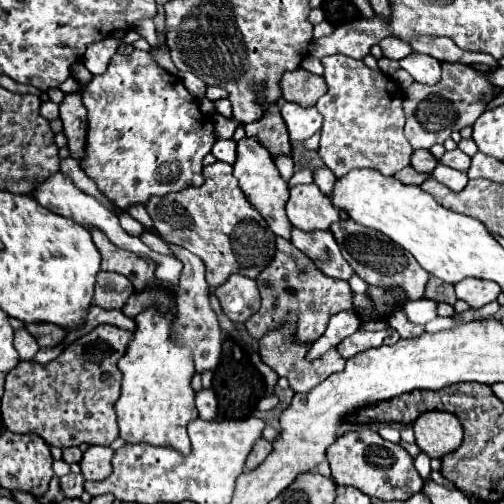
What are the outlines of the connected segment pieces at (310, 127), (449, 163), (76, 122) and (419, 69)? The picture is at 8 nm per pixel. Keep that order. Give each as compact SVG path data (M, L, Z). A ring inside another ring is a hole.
M280 103L280 115L286 123L290 141L306 141L320 131L322 117L316 107L300 107L296 103Z
M454 149L454 151L446 151L446 153L440 157L438 163L446 165L446 167L452 167L452 169L458 169L458 171L468 171L468 167L470 167L470 157L468 157L466 153L462 153L460 149Z
M80 93L66 95L60 103L60 121L64 125L64 135L68 139L70 155L80 161L86 137L86 109L80 101Z
M414 53L408 55L404 59L400 59L400 67L406 69L414 81L422 83L422 85L436 85L440 81L440 61L424 55L424 53Z

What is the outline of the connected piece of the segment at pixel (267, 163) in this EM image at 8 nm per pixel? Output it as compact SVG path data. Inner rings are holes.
M244 137L238 141L238 159L234 163L234 177L240 183L240 189L244 191L248 203L260 211L266 225L272 229L274 235L290 239L292 225L288 225L286 217L286 201L288 201L288 183L280 177L272 155L258 143L252 141L252 137Z

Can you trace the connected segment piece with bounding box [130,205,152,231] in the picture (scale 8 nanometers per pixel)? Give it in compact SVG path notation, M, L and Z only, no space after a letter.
M136 205L134 209L130 209L130 215L132 215L136 221L140 221L148 231L152 231L152 219L150 219L150 215L146 213L146 209L144 209L142 205Z

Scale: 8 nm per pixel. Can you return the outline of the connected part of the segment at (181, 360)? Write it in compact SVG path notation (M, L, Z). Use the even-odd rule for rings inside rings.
M172 297L172 307L166 313L160 313L156 307L148 307L146 311L138 313L136 319L130 319L130 317L124 317L124 313L120 311L104 311L92 305L84 329L70 333L64 339L64 345L58 345L56 349L40 349L36 357L32 357L32 361L44 365L56 359L68 343L76 341L80 335L92 331L92 327L98 327L102 323L132 331L136 321L134 337L128 343L124 357L118 361L118 369L122 371L122 395L116 401L120 437L124 437L128 443L148 441L152 445L176 445L180 453L188 453L190 449L190 439L186 433L188 421L196 419L198 413L200 413L200 419L214 419L218 415L218 401L214 391L202 389L196 395L196 405L194 405L194 389L190 387L190 381L194 375L192 353L186 345L178 345L172 339L174 309L176 309L176 301ZM196 407L198 407L198 413L196 413Z

